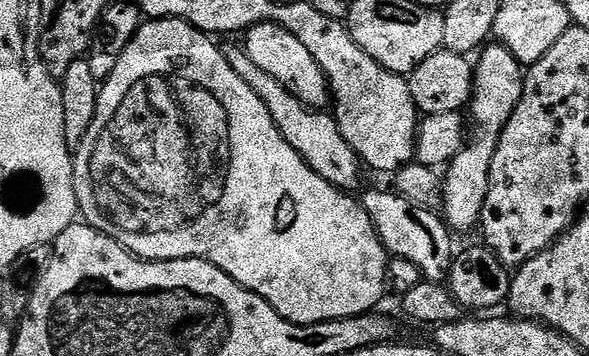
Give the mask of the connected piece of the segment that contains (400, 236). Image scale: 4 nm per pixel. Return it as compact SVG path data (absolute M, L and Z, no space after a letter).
M372 189L362 197L366 215L370 215L370 223L374 223L385 249L392 257L410 259L426 281L447 282L454 256L454 234L447 221L439 212L418 207L418 203L410 203L401 193L388 189Z

